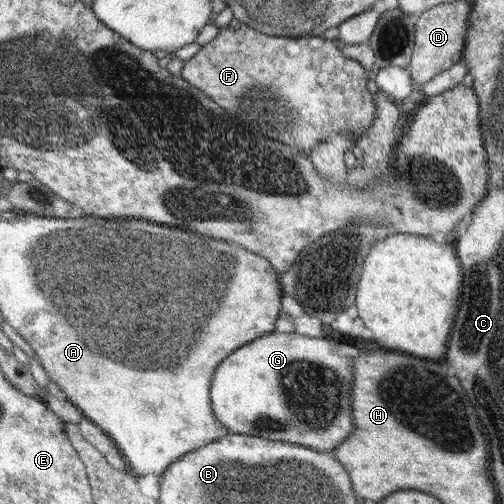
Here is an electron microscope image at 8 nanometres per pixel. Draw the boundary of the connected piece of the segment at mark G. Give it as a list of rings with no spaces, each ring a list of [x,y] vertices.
[[[271,331],[235,349],[233,353],[218,364],[213,376],[210,378],[210,405],[213,407],[214,417],[218,425],[226,428],[229,433],[256,436],[257,438],[281,442],[291,442],[299,446],[305,446],[311,450],[319,451],[319,453],[328,453],[351,432],[353,426],[350,409],[351,375],[350,358],[336,355],[335,350],[331,350],[328,340],[310,338],[293,331],[290,333]]]

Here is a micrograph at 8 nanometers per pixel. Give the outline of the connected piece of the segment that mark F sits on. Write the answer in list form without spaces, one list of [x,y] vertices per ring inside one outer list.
[[[231,19],[230,23],[221,29],[218,29],[218,33],[211,40],[211,43],[201,47],[201,50],[183,61],[182,69],[179,72],[179,76],[185,79],[191,86],[194,86],[197,90],[203,91],[211,102],[219,102],[219,108],[231,116],[231,118],[237,118],[241,122],[247,122],[251,124],[251,130],[279,142],[279,144],[285,144],[285,146],[291,146],[293,150],[297,150],[299,154],[309,154],[323,138],[333,138],[336,134],[345,133],[349,134],[349,138],[359,138],[363,132],[369,128],[369,125],[376,120],[375,104],[373,104],[373,96],[369,94],[367,90],[367,72],[361,64],[355,62],[355,59],[348,59],[346,55],[341,54],[332,40],[323,40],[321,36],[315,36],[307,39],[298,37],[295,40],[285,39],[283,37],[271,37],[265,34],[260,34],[252,27],[248,27],[246,24],[239,22],[235,19]]]

